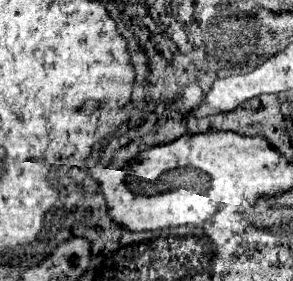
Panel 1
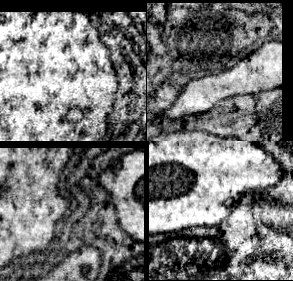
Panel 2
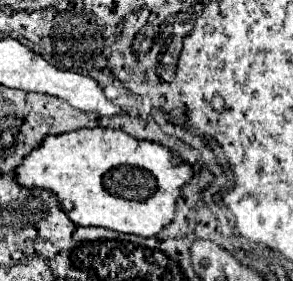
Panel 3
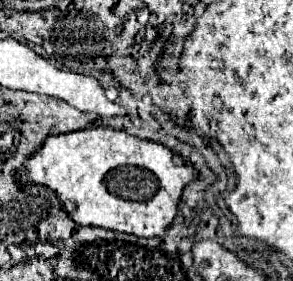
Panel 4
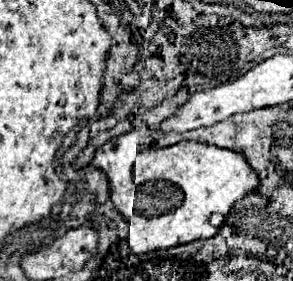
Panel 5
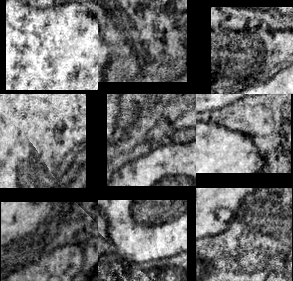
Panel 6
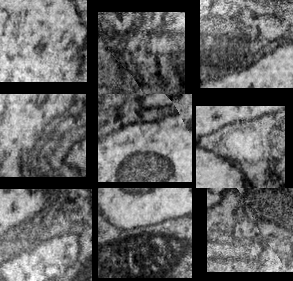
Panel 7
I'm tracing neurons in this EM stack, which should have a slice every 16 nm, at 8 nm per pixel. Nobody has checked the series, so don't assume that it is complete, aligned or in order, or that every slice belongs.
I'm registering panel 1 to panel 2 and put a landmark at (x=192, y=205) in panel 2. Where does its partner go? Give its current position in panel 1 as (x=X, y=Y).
(x=175, y=203)

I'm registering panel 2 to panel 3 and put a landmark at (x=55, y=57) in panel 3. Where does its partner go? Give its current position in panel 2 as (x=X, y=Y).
(x=226, y=60)

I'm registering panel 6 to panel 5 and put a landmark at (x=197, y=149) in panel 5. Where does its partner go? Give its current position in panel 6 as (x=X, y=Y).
(x=206, y=130)

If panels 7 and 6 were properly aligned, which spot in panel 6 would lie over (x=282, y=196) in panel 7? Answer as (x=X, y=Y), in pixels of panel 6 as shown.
(x=274, y=207)

